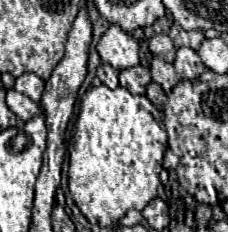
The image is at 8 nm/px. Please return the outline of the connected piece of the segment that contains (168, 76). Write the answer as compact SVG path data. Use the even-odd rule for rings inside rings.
M156 56L156 58L152 60L152 64L150 64L150 72L152 72L152 80L158 82L166 94L180 82L180 78L178 78L174 66L168 64L168 62L164 62L164 60L158 58L158 56Z

